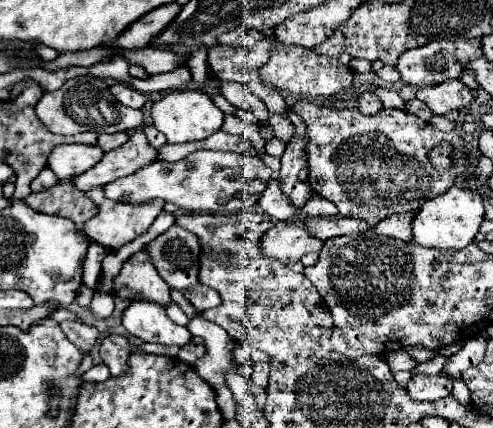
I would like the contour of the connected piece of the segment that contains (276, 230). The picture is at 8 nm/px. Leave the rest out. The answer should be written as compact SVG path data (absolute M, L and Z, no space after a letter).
M302 215L296 223L276 223L262 237L262 255L280 263L298 263L302 255L320 251L322 239L310 235L302 225Z

